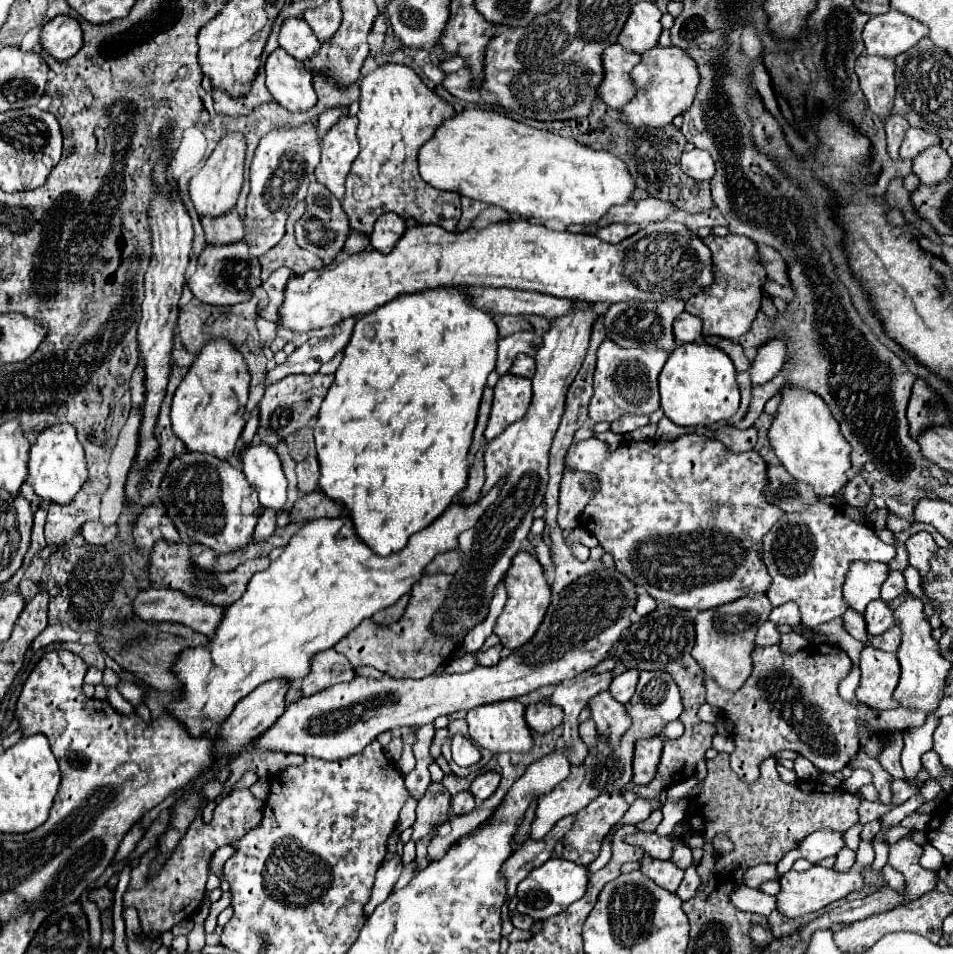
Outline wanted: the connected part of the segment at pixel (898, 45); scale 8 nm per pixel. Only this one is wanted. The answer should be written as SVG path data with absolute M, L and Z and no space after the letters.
M896 9L872 17L862 31L866 55L876 55L884 59L898 57L900 53L912 49L926 35L926 25Z

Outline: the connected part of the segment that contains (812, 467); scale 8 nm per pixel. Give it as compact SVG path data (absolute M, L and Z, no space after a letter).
M786 385L782 389L782 403L778 407L776 419L768 431L768 439L776 457L788 469L788 473L792 477L798 477L798 481L812 485L816 495L834 497L848 483L852 467L850 445L844 441L840 425L832 417L828 405L824 405L818 395Z

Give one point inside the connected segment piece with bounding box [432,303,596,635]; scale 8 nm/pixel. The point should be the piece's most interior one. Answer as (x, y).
(521, 452)

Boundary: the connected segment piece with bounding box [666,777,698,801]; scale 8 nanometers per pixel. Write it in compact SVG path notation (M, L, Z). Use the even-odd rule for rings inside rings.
M690 777L688 781L682 781L682 783L676 783L676 785L668 787L666 799L670 799L670 801L680 801L680 799L690 797L690 791L696 787L696 783L698 783L698 777Z

